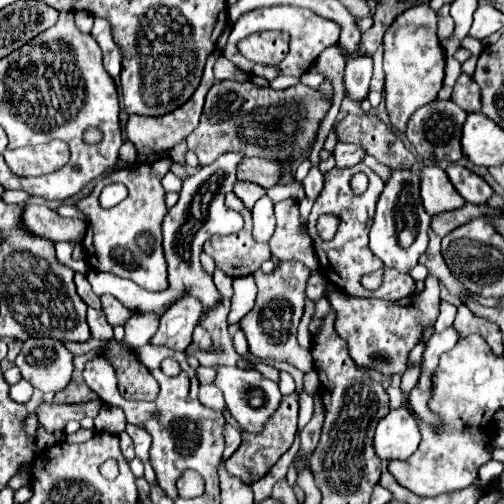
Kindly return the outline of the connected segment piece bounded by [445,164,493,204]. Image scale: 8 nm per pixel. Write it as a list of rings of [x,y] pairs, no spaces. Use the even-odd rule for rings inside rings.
[[[457,164],[447,166],[445,172],[447,172],[451,184],[455,186],[455,190],[465,198],[465,202],[485,204],[491,198],[491,194],[493,194],[491,186],[475,172],[471,172],[463,166],[457,166]]]

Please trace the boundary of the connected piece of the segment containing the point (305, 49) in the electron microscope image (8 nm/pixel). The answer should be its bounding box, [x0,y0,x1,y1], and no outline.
[227,6,339,80]

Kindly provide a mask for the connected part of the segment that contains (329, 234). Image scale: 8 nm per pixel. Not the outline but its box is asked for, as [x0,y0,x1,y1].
[317,216,339,242]

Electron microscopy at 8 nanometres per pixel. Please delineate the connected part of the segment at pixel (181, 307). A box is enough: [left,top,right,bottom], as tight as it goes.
[151,298,203,350]

